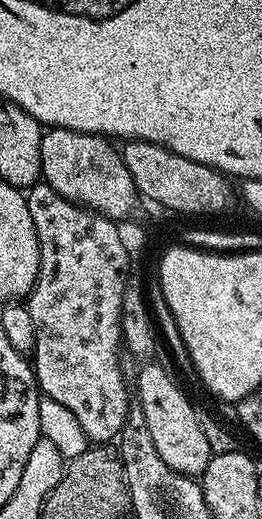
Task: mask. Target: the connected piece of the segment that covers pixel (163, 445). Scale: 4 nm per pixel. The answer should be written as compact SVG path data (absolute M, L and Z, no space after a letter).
M144 362L139 365L140 373L134 380L134 396L138 399L138 407L146 418L146 430L150 430L150 438L154 442L154 450L158 450L158 458L170 466L170 470L180 472L184 476L199 478L203 476L206 466L211 462L214 453L210 448L210 443L203 433L201 417L196 417L196 408L188 401L188 396L176 385L176 380L157 362Z

